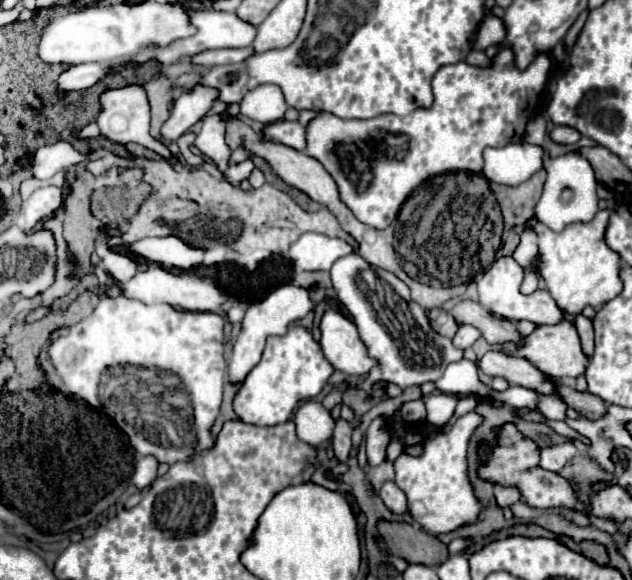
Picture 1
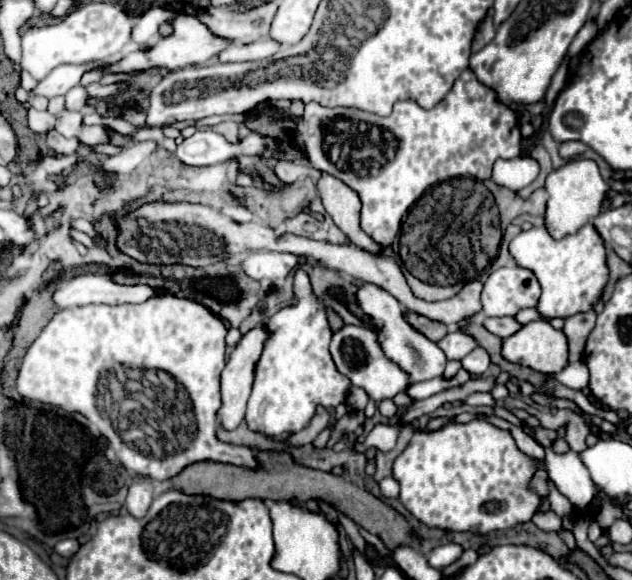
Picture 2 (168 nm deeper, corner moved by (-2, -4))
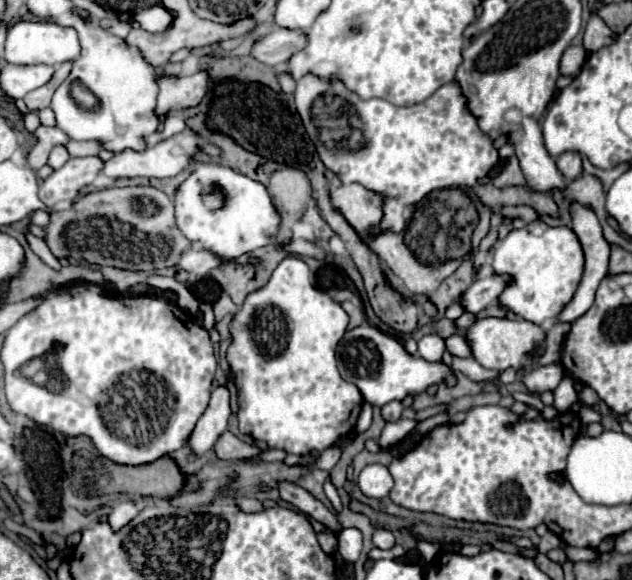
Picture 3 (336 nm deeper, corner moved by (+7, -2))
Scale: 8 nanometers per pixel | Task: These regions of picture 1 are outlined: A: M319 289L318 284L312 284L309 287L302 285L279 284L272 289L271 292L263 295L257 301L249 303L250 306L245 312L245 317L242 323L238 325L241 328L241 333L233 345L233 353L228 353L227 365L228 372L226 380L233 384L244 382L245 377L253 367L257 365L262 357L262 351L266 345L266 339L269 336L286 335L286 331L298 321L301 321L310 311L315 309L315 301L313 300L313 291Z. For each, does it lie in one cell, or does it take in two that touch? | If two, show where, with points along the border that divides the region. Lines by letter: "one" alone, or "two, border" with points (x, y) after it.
A: one

